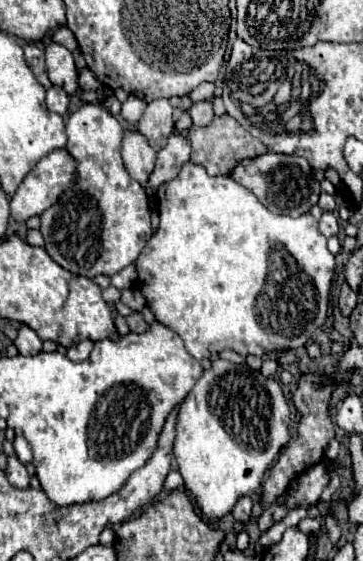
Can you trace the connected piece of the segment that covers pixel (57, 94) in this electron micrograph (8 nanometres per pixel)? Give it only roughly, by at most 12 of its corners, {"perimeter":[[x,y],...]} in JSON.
{"perimeter":[[63,88],[47,90],[47,108],[65,114],[69,96]]}

